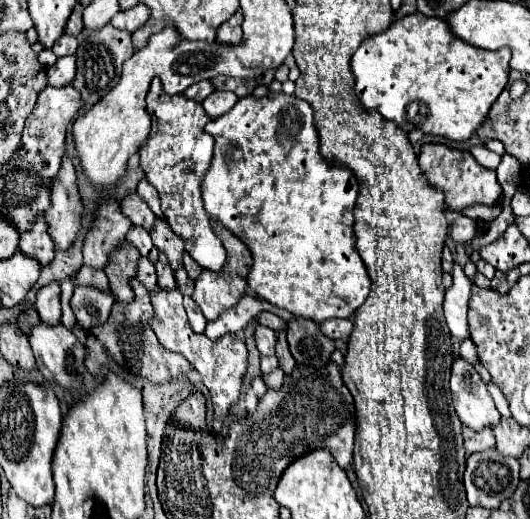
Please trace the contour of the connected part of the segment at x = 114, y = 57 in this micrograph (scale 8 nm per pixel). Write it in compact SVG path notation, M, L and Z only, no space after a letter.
M107 23L101 29L83 31L81 37L85 37L85 39L79 43L79 49L75 53L77 75L73 79L73 87L81 93L83 105L93 107L95 101L99 101L103 95L107 95L107 91L111 91L111 87L115 87L115 83L119 83L121 67L123 67L125 59L129 59L135 51L131 45L131 33L115 29L111 23Z

